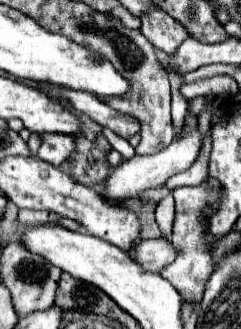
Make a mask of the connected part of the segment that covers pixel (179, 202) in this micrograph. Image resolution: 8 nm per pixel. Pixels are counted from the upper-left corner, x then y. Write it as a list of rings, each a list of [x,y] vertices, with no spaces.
[[[203,183],[197,187],[177,187],[173,191],[175,195],[175,225],[173,225],[173,247],[175,247],[175,261],[171,265],[167,265],[165,269],[161,269],[161,277],[165,277],[183,297],[185,303],[201,303],[203,297],[203,289],[205,283],[209,279],[209,275],[213,273],[213,257],[209,251],[211,245],[211,237],[205,233],[205,229],[199,223],[201,213],[211,213],[213,207],[217,207],[217,193],[219,187],[217,183]]]

